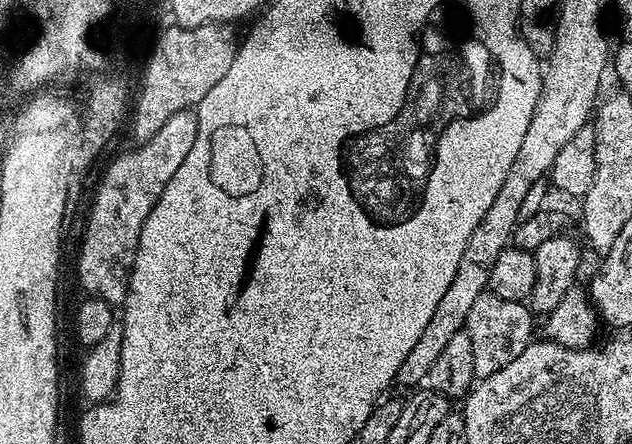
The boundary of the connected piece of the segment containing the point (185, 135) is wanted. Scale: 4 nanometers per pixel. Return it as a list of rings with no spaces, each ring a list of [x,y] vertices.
[[[183,108],[178,114],[170,114],[162,130],[149,140],[137,143],[133,152],[124,152],[117,160],[109,162],[88,212],[88,225],[80,240],[80,261],[76,264],[80,284],[89,297],[113,306],[123,305],[142,226],[146,218],[150,218],[150,210],[154,210],[162,190],[166,190],[166,182],[170,182],[178,166],[186,162],[194,138],[198,138],[198,118],[193,109]]]

